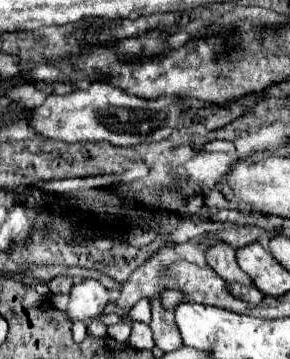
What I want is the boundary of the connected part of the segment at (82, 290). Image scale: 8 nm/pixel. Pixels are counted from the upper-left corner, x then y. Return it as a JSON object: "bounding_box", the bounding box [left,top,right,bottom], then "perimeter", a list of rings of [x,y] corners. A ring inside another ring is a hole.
{"bounding_box":[68,280,110,320],"perimeter":[[[82,280],[72,286],[70,292],[70,304],[68,304],[68,316],[72,320],[92,320],[100,316],[110,302],[110,292],[104,288],[98,280]]]}

